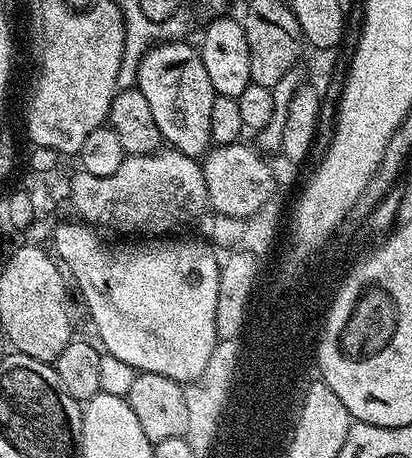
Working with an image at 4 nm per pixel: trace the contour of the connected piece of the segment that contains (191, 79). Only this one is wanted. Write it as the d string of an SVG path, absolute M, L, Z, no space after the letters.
M184 39L163 41L151 48L141 59L135 88L146 95L150 115L154 115L154 123L158 123L161 138L179 153L200 159L212 145L210 110L218 94L210 83L210 75L206 75L199 48L187 43Z

